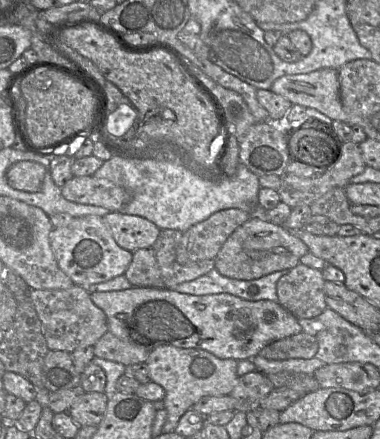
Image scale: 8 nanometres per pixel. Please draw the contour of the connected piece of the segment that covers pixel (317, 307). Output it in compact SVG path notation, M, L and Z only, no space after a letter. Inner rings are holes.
M297 264L277 281L277 302L297 319L315 318L326 309L320 270Z

